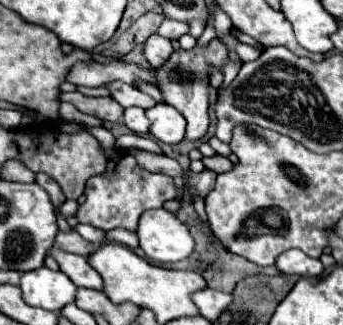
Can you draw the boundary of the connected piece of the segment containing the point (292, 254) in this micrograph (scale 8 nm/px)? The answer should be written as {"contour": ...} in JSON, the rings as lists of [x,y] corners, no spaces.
{"contour":[[[289,249],[277,257],[275,263],[285,275],[303,275],[303,277],[317,277],[323,273],[323,265],[319,259],[305,255],[301,249]]]}

